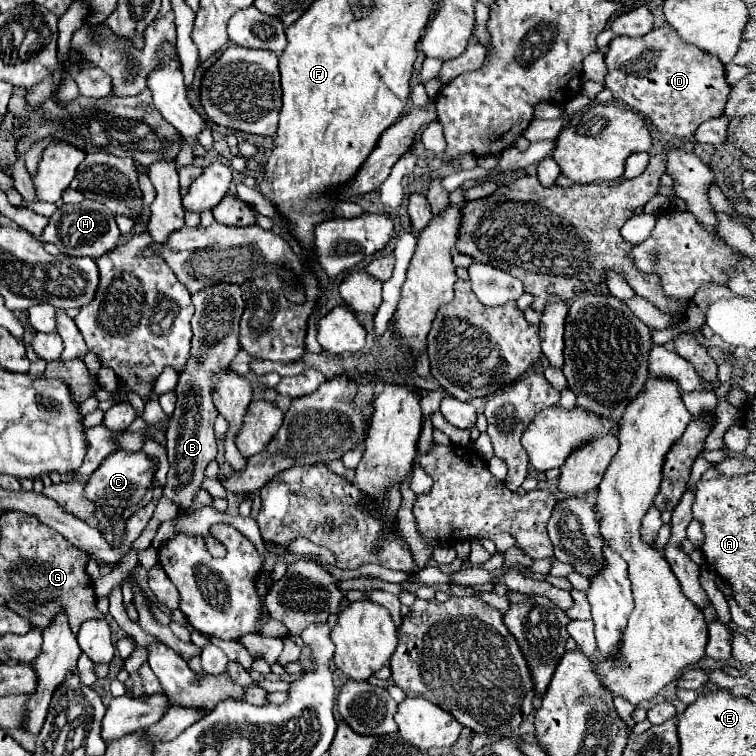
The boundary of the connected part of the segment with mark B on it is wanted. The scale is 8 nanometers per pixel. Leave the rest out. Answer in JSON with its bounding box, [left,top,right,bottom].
[164,284,244,512]

